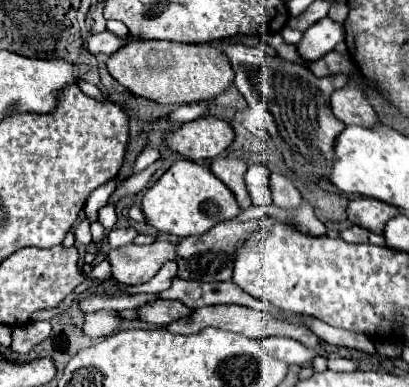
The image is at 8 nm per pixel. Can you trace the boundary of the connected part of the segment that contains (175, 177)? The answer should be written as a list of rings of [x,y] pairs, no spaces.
[[[177,160],[145,194],[143,212],[147,224],[151,224],[153,228],[185,238],[201,236],[215,224],[237,218],[241,214],[241,208],[233,192],[207,166],[201,166],[191,160]]]

